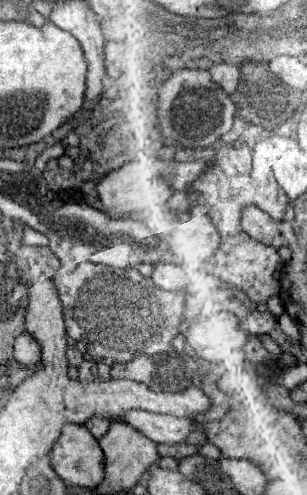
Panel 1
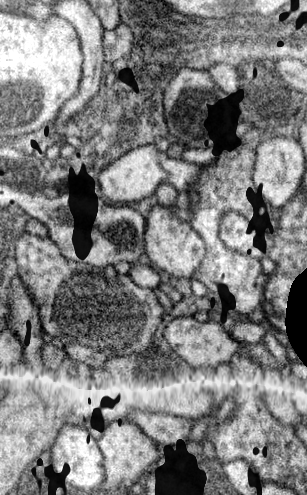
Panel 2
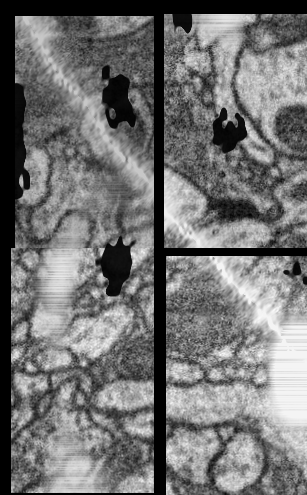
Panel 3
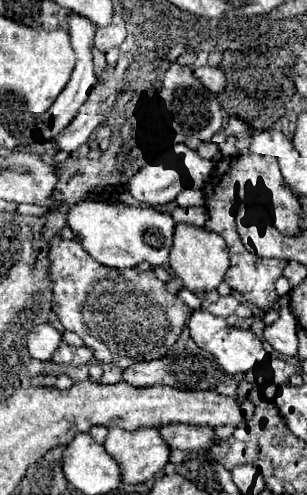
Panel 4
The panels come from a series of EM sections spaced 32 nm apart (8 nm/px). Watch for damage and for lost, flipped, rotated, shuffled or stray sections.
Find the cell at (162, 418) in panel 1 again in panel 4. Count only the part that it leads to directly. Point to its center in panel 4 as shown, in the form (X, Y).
(179, 436)

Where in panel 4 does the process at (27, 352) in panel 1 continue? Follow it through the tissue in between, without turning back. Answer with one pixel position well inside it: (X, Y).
(42, 342)

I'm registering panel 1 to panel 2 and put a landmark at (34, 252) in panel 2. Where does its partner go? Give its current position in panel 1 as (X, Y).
(35, 263)

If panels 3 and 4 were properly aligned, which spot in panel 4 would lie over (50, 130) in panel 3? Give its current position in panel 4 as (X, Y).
(251, 120)

